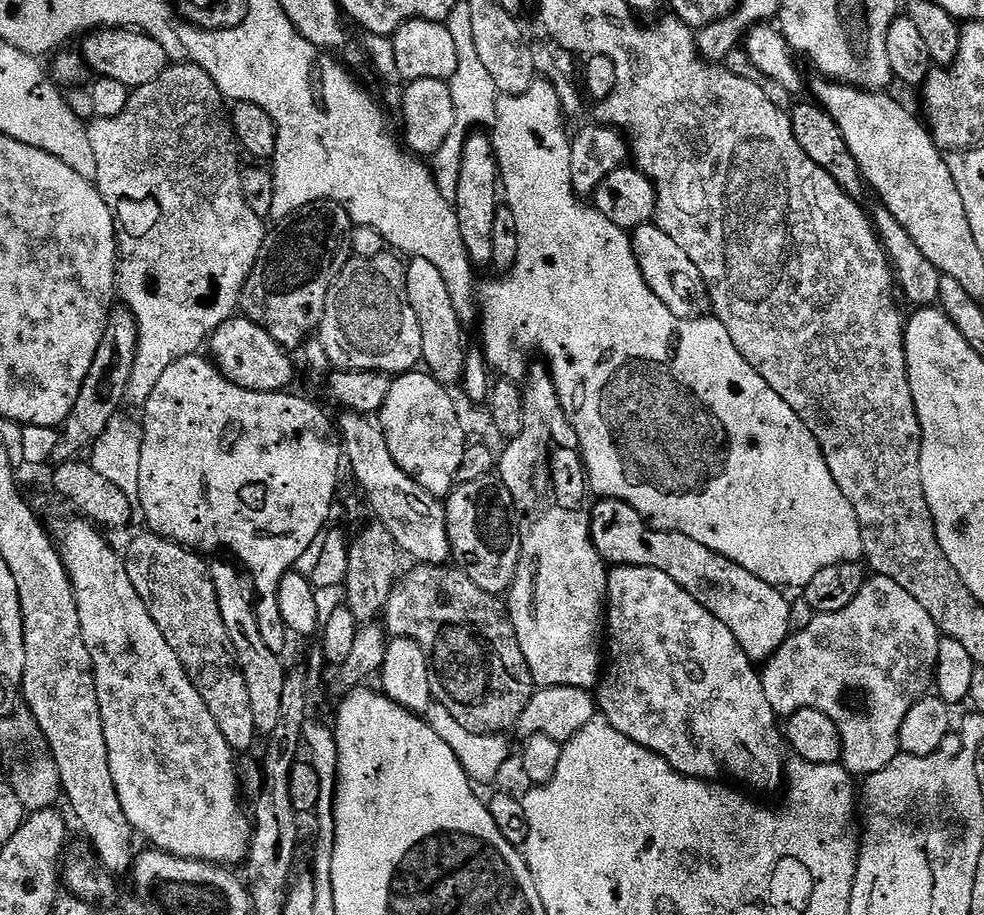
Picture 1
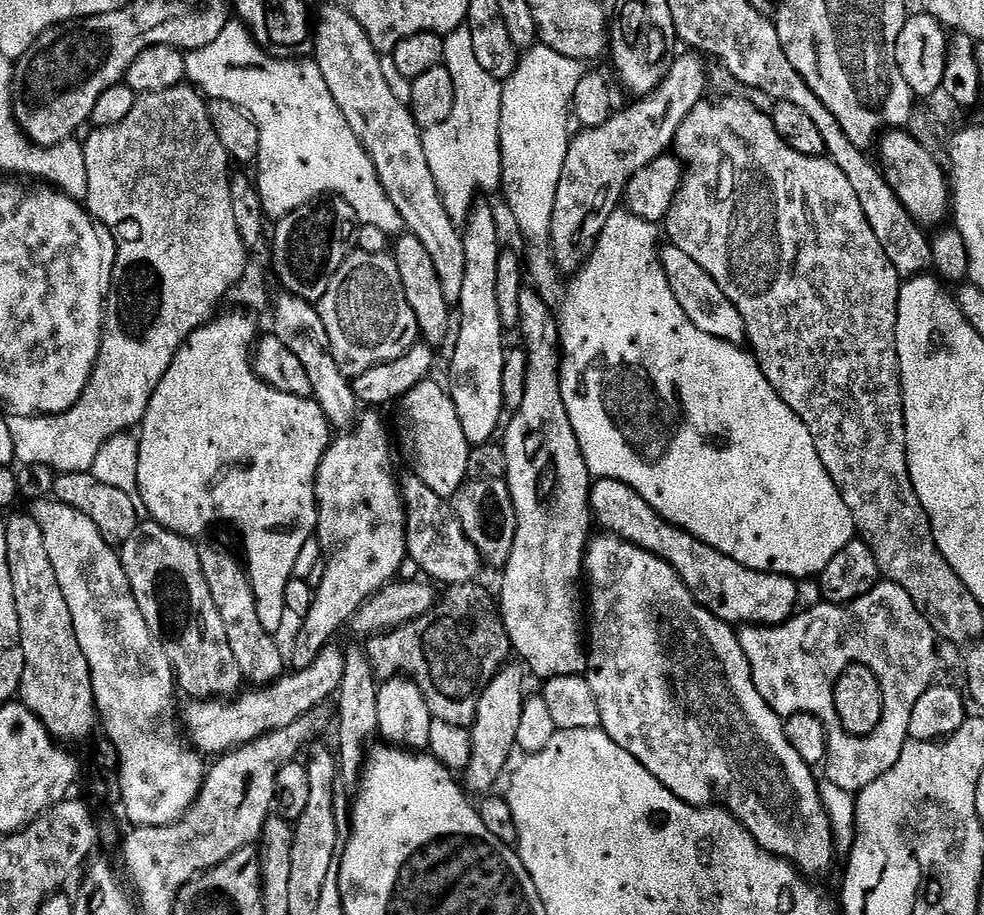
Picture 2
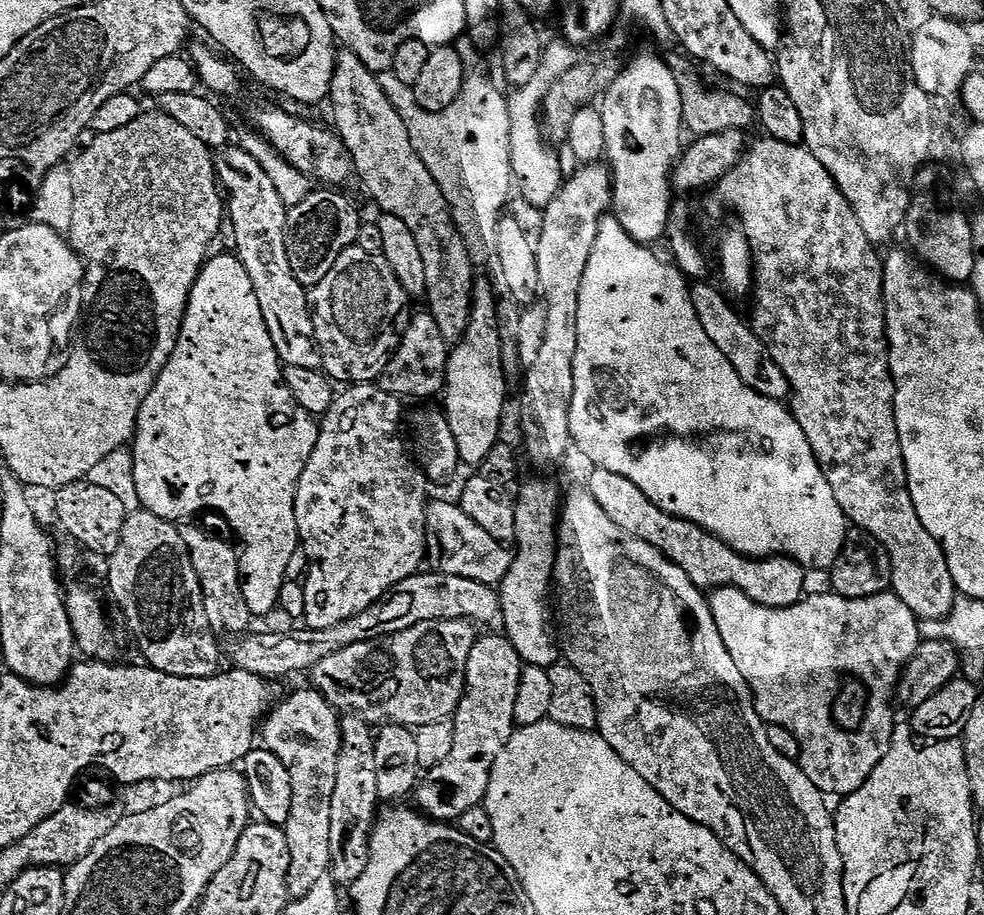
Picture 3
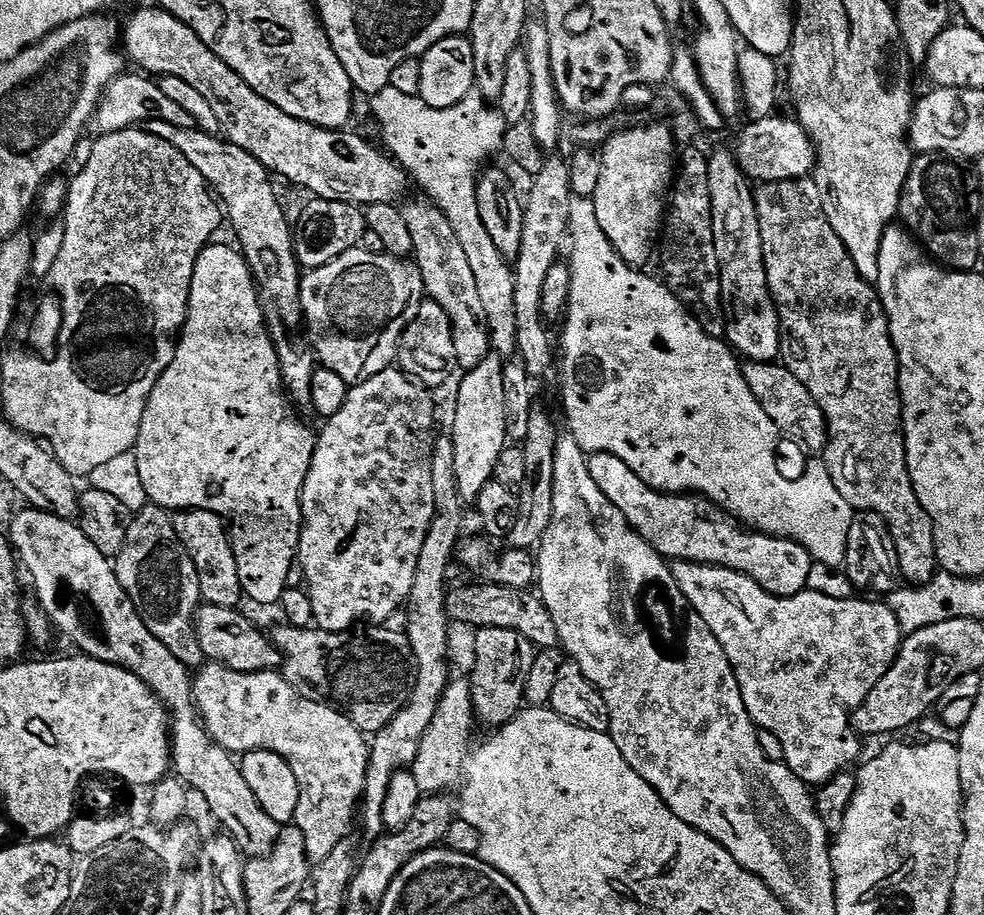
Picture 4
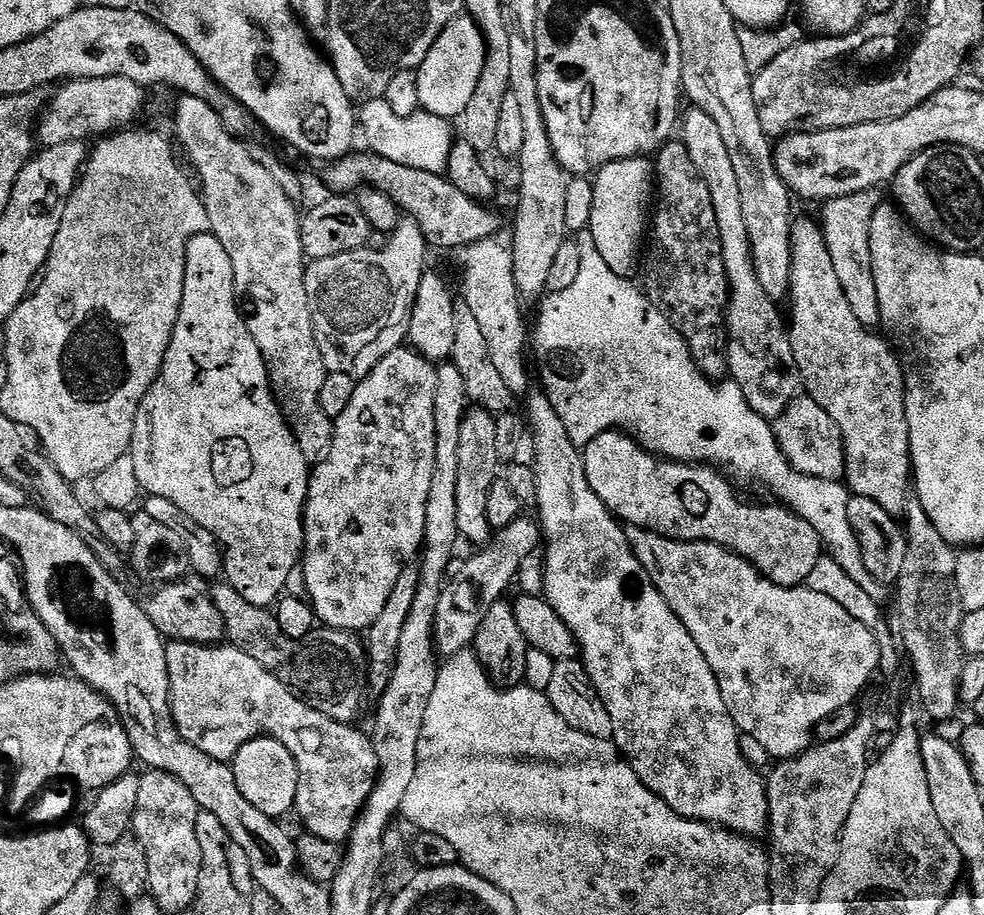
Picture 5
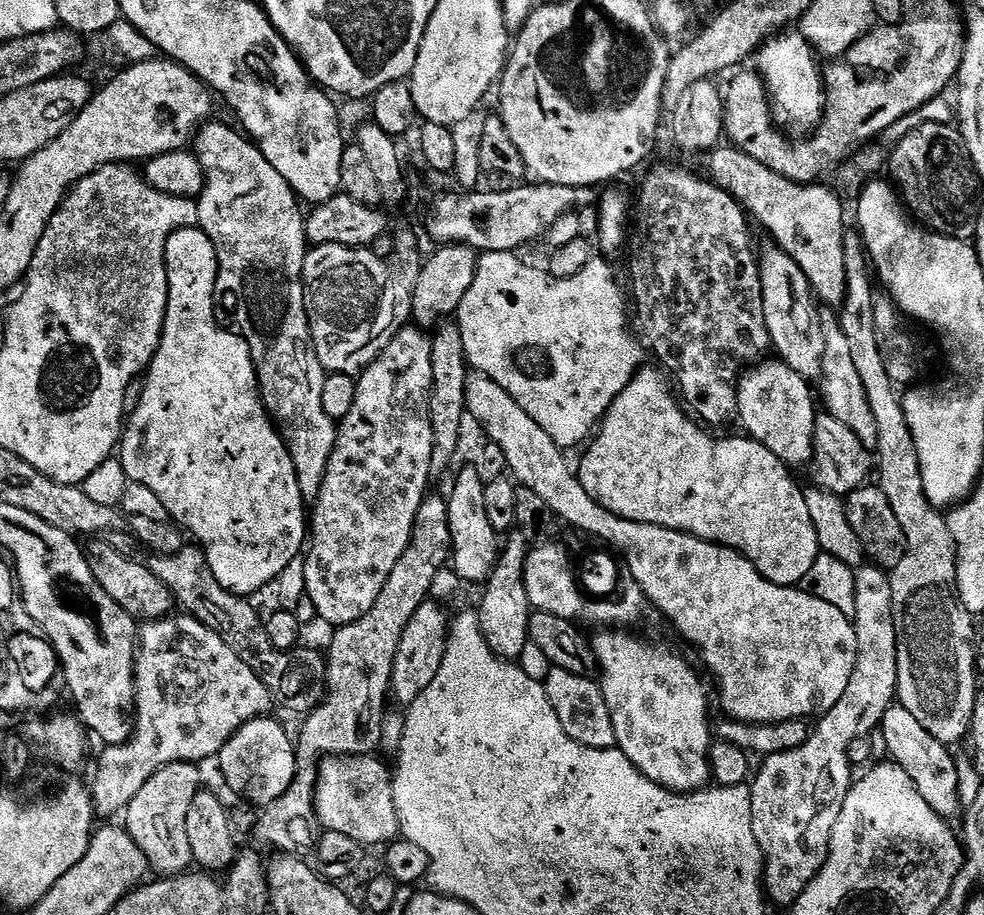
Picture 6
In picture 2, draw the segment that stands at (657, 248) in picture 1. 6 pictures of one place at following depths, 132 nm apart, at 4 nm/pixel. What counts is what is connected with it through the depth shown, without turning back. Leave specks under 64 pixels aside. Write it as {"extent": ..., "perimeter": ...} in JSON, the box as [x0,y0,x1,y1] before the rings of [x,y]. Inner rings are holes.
{"extent":[660,242,745,346],"perimeter":[[[668,242],[660,248],[660,261],[670,290],[674,290],[674,298],[678,298],[678,306],[686,310],[686,318],[690,318],[690,322],[694,322],[698,330],[706,330],[706,334],[737,346],[745,343],[742,314],[738,314],[738,310],[726,298],[726,294],[718,290],[718,282],[710,278],[710,274],[706,274],[706,270],[702,270],[702,266],[698,266],[698,262],[690,258],[690,254],[678,250],[678,246]]]}

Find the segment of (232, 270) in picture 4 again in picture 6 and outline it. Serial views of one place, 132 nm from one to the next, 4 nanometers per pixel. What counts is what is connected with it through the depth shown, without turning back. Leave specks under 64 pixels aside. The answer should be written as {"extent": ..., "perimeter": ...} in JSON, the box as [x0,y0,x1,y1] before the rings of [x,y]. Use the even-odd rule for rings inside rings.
{"extent":[118,226,310,598],"perimeter":[[[199,226],[178,230],[166,244],[166,266],[168,267],[168,317],[164,320],[160,349],[152,359],[146,379],[143,381],[144,393],[140,396],[140,405],[133,412],[131,409],[130,419],[122,433],[118,445],[118,459],[131,483],[141,484],[154,490],[154,494],[162,498],[162,506],[166,506],[169,517],[181,529],[187,530],[190,536],[192,531],[192,536],[196,539],[193,541],[203,548],[210,570],[214,570],[214,578],[218,578],[218,582],[222,582],[222,586],[226,586],[226,590],[230,590],[234,595],[252,598],[255,597],[255,592],[262,591],[267,584],[275,585],[286,570],[286,566],[305,551],[306,541],[310,536],[310,512],[307,507],[304,509],[306,498],[298,484],[298,474],[294,470],[294,462],[290,458],[284,439],[280,436],[280,429],[276,427],[269,409],[264,407],[264,401],[260,398],[260,384],[256,380],[256,368],[250,346],[239,331],[227,332],[216,321],[216,300],[218,300],[216,279],[220,277],[220,258],[216,243]]]}

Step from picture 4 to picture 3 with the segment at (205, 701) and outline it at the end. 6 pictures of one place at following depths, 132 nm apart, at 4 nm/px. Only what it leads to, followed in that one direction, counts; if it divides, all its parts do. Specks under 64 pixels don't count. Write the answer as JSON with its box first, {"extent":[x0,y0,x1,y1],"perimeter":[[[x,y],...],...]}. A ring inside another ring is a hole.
{"extent":[262,690,343,898],"perimeter":[[[309,690],[309,692],[296,692],[289,700],[281,699],[279,703],[273,707],[272,711],[268,713],[266,719],[262,724],[262,744],[269,752],[276,755],[282,762],[282,766],[288,768],[288,773],[292,779],[294,786],[294,802],[292,803],[292,816],[288,819],[287,824],[283,825],[284,833],[286,834],[286,842],[290,842],[290,874],[288,875],[288,894],[289,897],[299,898],[310,894],[310,890],[314,890],[317,882],[322,882],[322,878],[329,875],[332,859],[330,858],[330,812],[331,806],[334,802],[334,788],[336,786],[336,775],[338,774],[338,758],[340,757],[340,747],[342,746],[343,738],[340,733],[341,717],[338,715],[337,709],[333,708],[321,692]]]}

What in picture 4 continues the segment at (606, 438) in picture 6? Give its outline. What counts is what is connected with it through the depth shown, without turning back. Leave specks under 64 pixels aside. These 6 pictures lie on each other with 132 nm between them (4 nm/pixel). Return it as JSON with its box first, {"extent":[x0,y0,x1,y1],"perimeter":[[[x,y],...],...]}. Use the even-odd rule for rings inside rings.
{"extent":[588,453,814,596],"perimeter":[[[591,453],[588,465],[590,478],[598,482],[598,490],[602,490],[618,510],[622,510],[628,525],[665,560],[689,560],[695,564],[729,568],[746,574],[758,582],[762,590],[775,596],[796,596],[807,589],[814,561],[805,548],[798,546],[798,542],[749,530],[711,500],[692,494],[654,490],[646,486],[646,482],[642,482],[642,478],[622,462],[622,458],[614,458],[614,454]]]}

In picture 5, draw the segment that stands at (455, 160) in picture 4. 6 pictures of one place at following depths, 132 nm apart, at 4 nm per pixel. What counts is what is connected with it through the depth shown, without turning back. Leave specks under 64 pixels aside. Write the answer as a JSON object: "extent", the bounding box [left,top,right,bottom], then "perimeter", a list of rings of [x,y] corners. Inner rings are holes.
{"extent":[358,97,524,394],"perimeter":[[[383,97],[365,101],[358,112],[358,126],[361,137],[365,138],[373,155],[389,158],[398,165],[408,166],[410,169],[425,170],[427,173],[438,173],[443,175],[448,168],[450,150],[456,141],[456,134],[453,123],[449,120],[442,119],[440,116],[430,115],[423,110],[411,115],[410,118],[401,118],[394,110],[390,109],[390,104]],[[483,240],[471,244],[464,256],[464,296],[463,301],[470,306],[482,335],[486,337],[486,346],[502,382],[510,386],[513,394],[520,394],[524,388],[524,316],[523,303],[514,282],[512,273],[512,254],[509,247],[498,240]]]}

